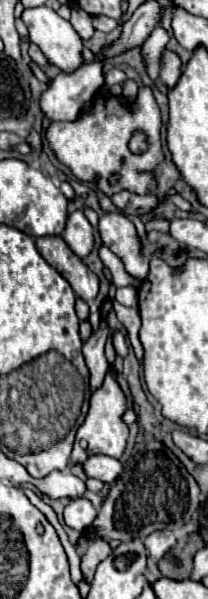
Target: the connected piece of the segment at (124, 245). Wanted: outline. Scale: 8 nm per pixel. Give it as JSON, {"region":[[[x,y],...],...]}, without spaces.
{"region":[[[106,213],[98,221],[98,233],[104,245],[114,251],[132,277],[144,279],[148,275],[148,259],[140,255],[140,243],[132,221],[122,213]]]}

